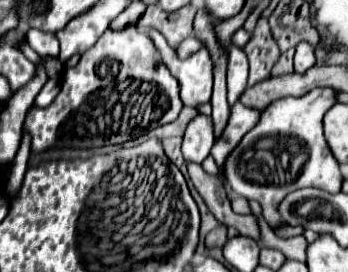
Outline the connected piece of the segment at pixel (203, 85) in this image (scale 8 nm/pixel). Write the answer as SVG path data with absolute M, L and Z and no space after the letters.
M151 30L151 40L157 46L157 52L161 54L163 62L171 70L171 74L181 84L181 100L185 106L197 108L211 98L213 88L213 60L205 48L195 52L193 56L181 60L173 52L173 48L163 40L163 36L157 30Z

